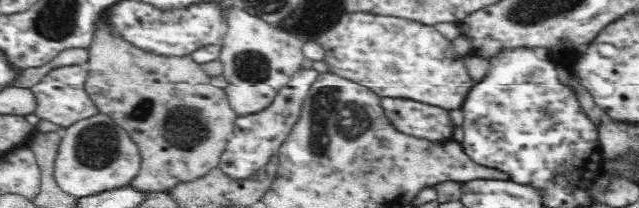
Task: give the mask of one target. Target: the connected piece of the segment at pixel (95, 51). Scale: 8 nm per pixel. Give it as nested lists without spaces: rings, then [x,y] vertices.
[[[101,16],[95,23],[92,45],[87,50],[88,59],[85,81],[86,92],[98,106],[101,113],[123,127],[139,147],[141,169],[137,177],[130,181],[135,189],[146,192],[162,192],[174,189],[179,183],[187,183],[200,178],[215,169],[232,137],[237,123],[237,113],[229,104],[225,89],[212,86],[210,76],[190,55],[184,57],[162,57],[161,54],[146,53],[112,32],[108,18]]]

